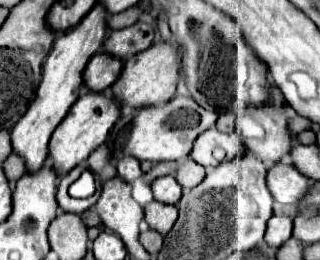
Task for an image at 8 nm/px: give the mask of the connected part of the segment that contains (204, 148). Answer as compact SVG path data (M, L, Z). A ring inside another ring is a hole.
M208 129L194 141L190 157L204 167L218 167L222 161L232 161L236 155L242 155L244 147L238 137L220 133L218 129Z

